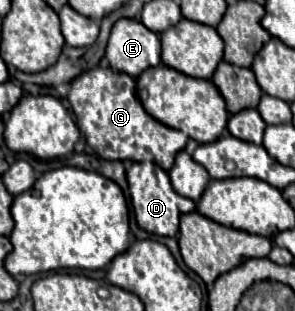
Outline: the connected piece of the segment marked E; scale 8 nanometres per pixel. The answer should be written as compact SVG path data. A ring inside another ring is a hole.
M121 17L111 29L105 57L109 59L111 69L127 73L131 77L137 77L141 71L145 71L149 67L157 67L161 63L161 43L159 43L157 33L149 31L141 21Z

